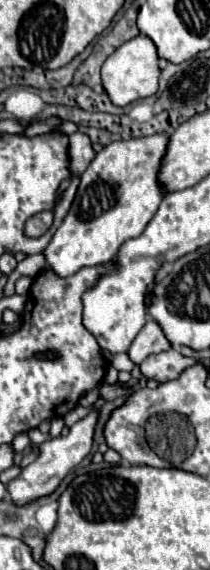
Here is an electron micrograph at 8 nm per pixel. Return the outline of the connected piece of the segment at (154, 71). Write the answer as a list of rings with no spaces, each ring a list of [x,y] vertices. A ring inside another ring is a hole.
[[[137,35],[115,49],[101,68],[102,85],[113,101],[113,105],[125,107],[137,99],[151,97],[157,93],[157,79],[159,79],[159,65],[157,65],[157,49],[147,35]]]

